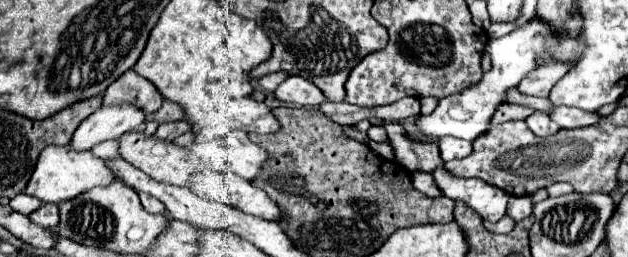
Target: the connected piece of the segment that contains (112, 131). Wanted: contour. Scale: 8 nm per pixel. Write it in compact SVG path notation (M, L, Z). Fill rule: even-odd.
M120 104L116 108L102 106L92 116L88 116L74 132L70 148L76 152L92 150L104 140L116 140L122 134L144 124L144 114L132 104Z

